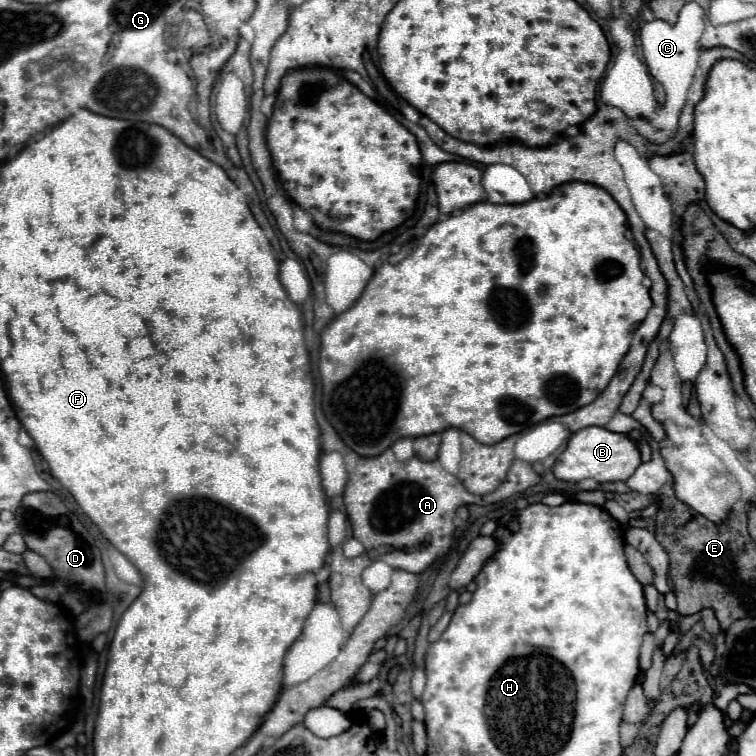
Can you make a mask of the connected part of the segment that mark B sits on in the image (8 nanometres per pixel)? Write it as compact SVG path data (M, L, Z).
M588 426L570 436L566 450L558 456L552 472L558 480L580 482L584 478L592 478L596 482L616 482L628 480L640 462L638 446L626 434L616 434L600 426Z

